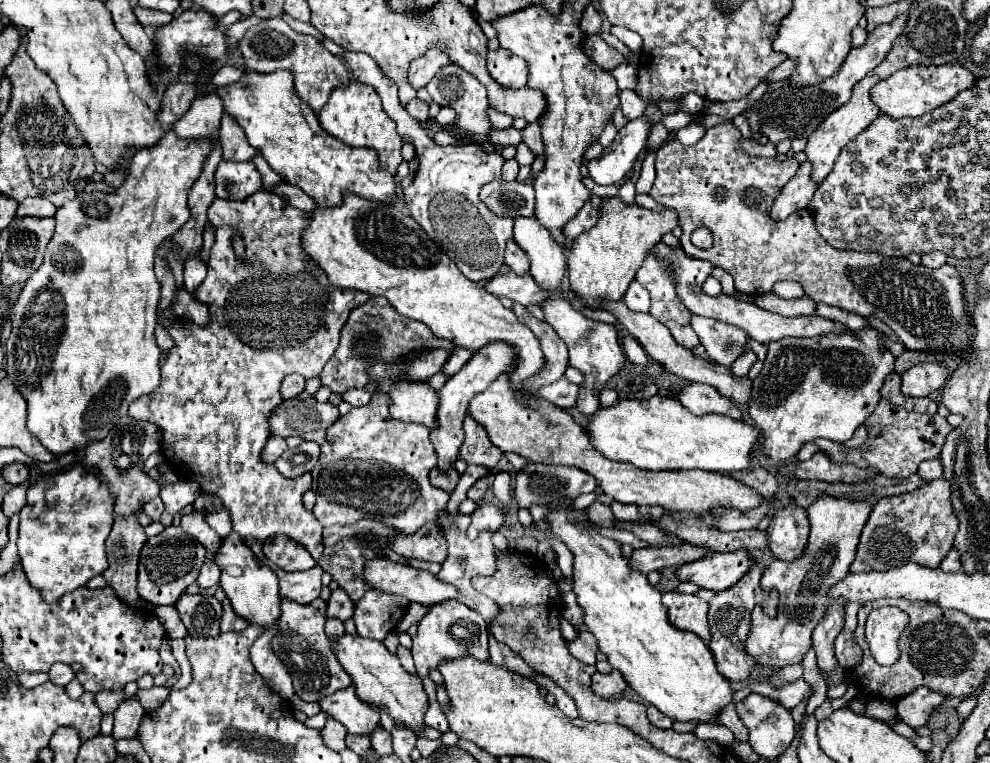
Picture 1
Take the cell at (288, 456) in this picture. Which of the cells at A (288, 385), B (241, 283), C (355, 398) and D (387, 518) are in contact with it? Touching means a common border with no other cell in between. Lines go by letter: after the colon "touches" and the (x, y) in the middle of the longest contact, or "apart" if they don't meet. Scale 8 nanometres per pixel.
A: apart
B: touches (287, 477)
C: apart
D: touches (318, 458)

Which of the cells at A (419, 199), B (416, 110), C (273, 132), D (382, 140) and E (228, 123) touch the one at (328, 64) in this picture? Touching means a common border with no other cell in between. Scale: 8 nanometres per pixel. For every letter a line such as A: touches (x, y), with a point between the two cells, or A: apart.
A: touches (347, 68)
B: apart
C: touches (292, 83)
D: touches (330, 94)
E: apart

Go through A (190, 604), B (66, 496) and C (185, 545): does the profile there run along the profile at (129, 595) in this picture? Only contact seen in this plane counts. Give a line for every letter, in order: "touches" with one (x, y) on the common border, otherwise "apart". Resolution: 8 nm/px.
A: apart
B: touches (105, 543)
C: touches (137, 570)

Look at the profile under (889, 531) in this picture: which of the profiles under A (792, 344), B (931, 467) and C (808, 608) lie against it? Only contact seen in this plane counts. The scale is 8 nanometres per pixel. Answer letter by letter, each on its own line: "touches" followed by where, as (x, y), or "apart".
A: apart
B: touches (934, 479)
C: touches (859, 536)

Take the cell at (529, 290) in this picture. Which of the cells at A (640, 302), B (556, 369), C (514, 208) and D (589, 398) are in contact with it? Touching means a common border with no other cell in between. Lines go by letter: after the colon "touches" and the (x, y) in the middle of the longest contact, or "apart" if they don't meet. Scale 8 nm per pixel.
A: apart
B: touches (520, 304)
C: apart
D: touches (549, 297)

